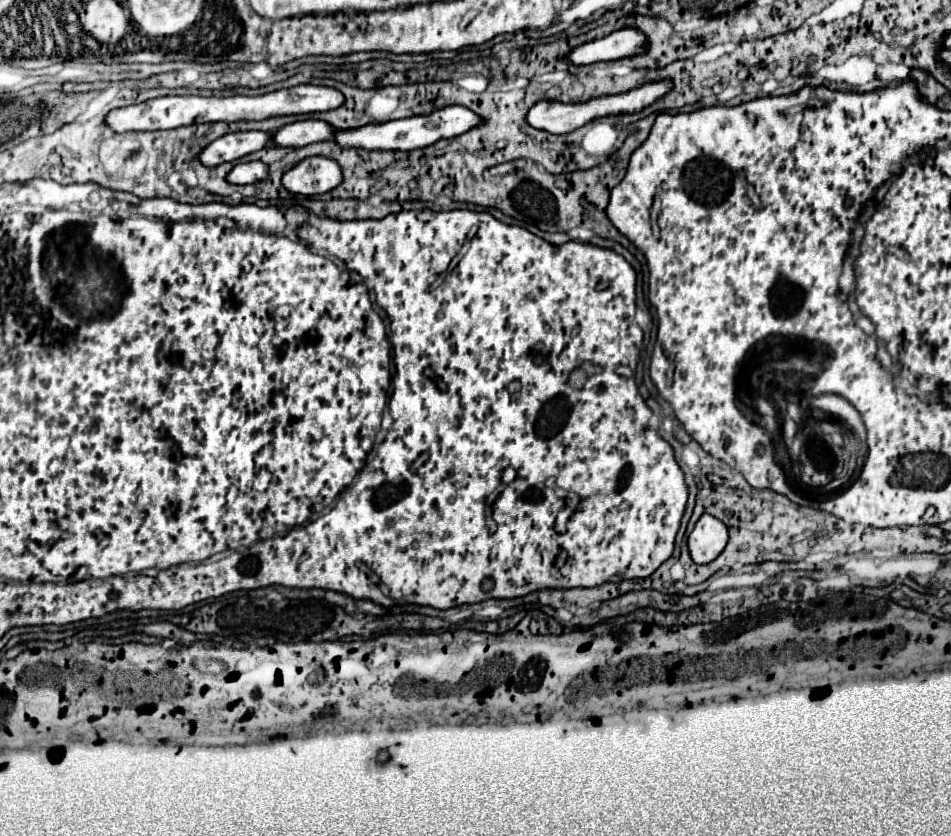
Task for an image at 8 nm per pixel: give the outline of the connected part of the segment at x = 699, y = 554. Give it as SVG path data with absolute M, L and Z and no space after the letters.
M703 514L687 540L695 564L713 562L727 546L727 526L719 522L715 516Z

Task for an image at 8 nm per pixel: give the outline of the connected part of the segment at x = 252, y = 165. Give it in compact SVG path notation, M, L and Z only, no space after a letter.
M243 162L229 172L227 180L231 184L255 184L267 178L267 174L269 174L269 166L265 162Z

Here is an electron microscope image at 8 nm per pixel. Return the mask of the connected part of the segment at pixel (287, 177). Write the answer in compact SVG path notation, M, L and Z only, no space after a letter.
M325 156L305 158L283 174L283 186L289 192L303 196L325 194L339 186L341 182L343 182L341 166Z

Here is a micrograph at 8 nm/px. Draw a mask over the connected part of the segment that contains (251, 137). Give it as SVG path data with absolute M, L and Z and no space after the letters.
M261 130L233 132L233 134L225 134L217 138L215 142L211 142L199 154L199 160L205 166L219 166L223 162L233 162L233 160L239 160L241 156L263 150L271 142L273 142L273 132L261 132Z

